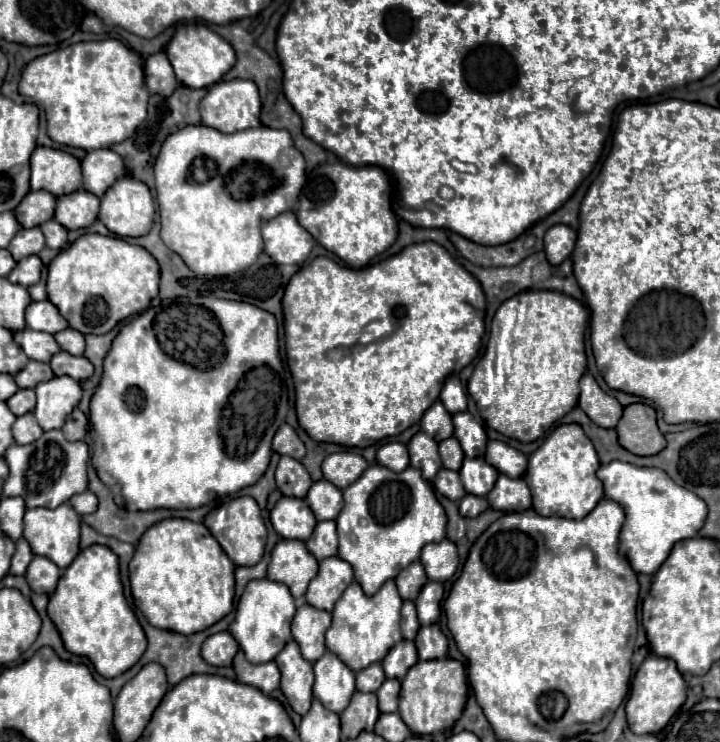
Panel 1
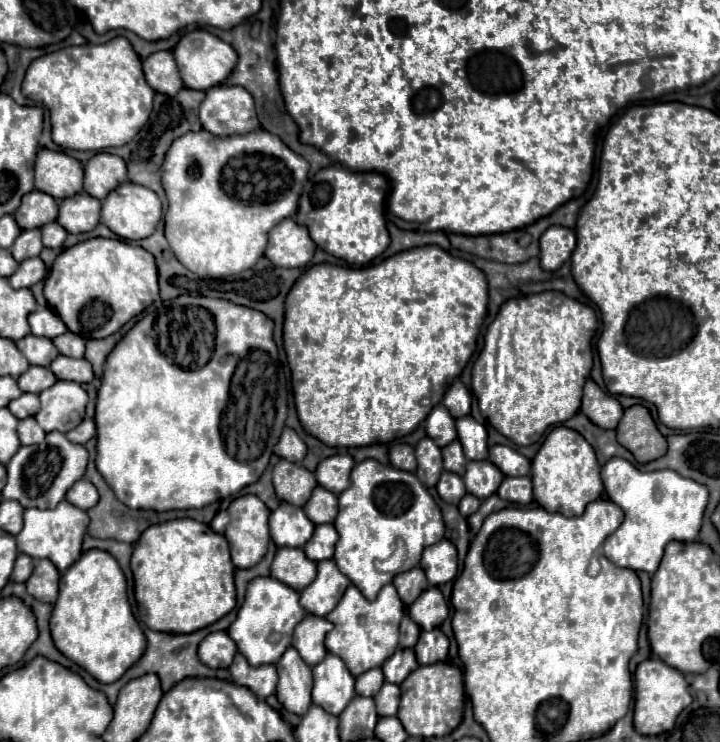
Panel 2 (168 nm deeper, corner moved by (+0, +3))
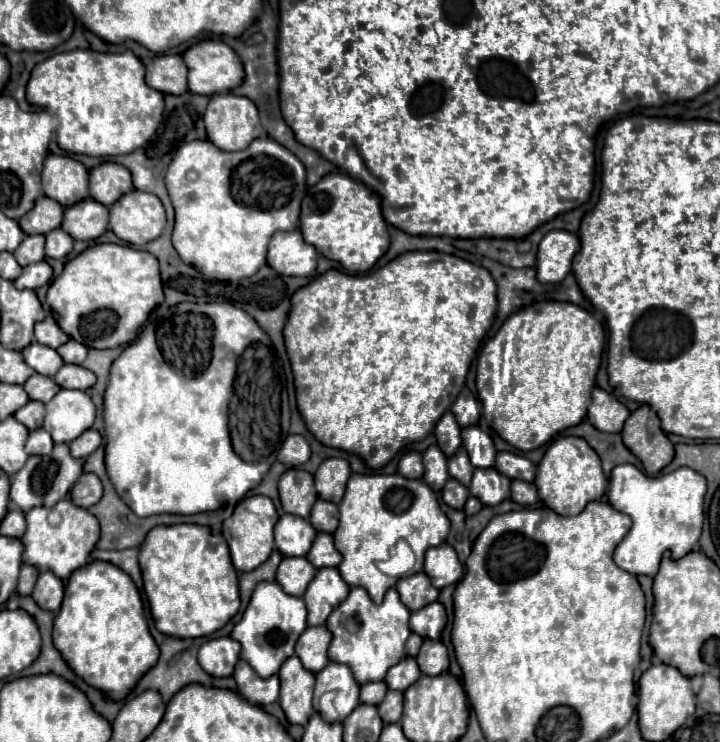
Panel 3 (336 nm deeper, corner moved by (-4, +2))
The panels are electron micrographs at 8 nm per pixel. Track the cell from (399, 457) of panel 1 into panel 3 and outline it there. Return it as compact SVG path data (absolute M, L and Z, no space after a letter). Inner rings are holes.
M417 451L405 453L399 461L399 475L407 477L407 479L423 479L421 453L417 453Z

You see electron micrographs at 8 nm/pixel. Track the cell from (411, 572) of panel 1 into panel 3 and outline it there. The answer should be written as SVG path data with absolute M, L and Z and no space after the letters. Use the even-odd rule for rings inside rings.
M425 573L401 577L395 587L397 587L403 603L409 607L409 611L419 611L419 607L425 607L427 603L437 601L437 595L439 595L439 591L431 585L431 581Z

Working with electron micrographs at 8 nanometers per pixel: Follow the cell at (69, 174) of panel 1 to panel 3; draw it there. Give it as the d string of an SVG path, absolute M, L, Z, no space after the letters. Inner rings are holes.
M49 155L43 165L41 183L43 193L63 207L71 207L89 197L87 191L89 173L83 163L63 157L63 155Z

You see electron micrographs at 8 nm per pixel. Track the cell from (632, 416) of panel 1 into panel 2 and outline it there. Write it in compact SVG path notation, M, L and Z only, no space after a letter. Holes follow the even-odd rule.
M641 404L625 410L617 426L617 442L625 446L637 462L649 462L667 452L667 440L657 430L649 410Z

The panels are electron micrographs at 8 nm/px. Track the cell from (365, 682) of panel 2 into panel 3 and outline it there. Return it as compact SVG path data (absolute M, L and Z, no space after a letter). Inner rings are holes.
M383 681L365 683L365 685L361 685L361 703L379 705L383 701L385 693L387 693L387 685Z

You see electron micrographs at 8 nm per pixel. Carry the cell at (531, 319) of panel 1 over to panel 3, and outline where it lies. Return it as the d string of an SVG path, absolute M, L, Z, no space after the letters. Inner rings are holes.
M541 301L513 313L477 359L477 396L489 425L521 452L537 449L563 429L579 425L591 403L603 343L603 325L573 303Z

